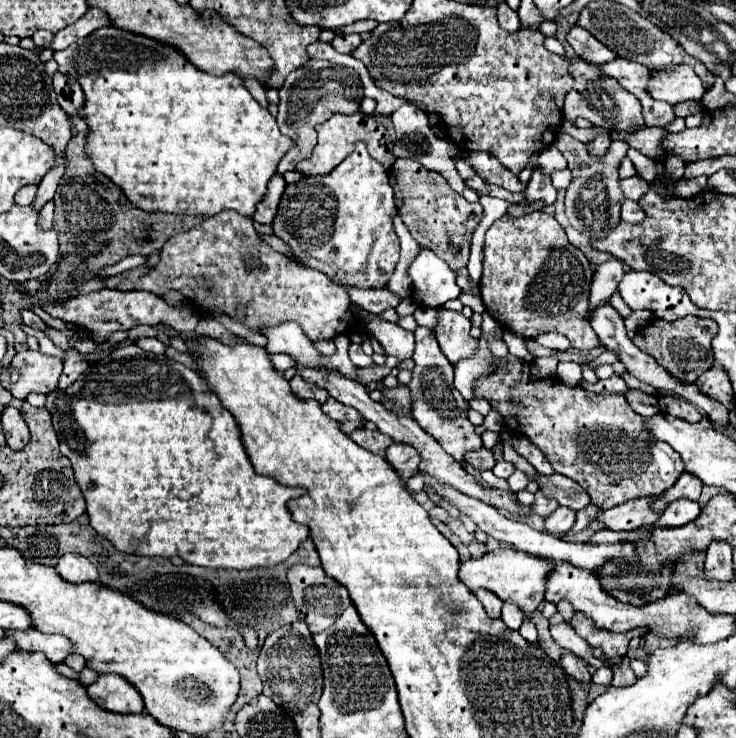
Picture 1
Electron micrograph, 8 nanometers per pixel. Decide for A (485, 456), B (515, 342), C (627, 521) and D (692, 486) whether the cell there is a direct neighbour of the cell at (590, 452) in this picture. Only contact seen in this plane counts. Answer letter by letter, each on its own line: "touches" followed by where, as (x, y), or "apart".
A: apart
B: touches (519, 357)
C: touches (630, 500)
D: touches (672, 484)

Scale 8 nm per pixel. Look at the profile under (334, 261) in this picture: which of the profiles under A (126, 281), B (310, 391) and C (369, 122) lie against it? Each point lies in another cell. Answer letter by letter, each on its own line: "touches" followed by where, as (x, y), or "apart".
A: touches (320, 271)
B: apart
C: touches (350, 154)

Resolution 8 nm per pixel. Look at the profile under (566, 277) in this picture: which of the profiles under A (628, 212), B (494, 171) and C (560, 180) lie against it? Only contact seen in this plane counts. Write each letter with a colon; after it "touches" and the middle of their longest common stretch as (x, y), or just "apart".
A: apart
B: apart
C: apart

